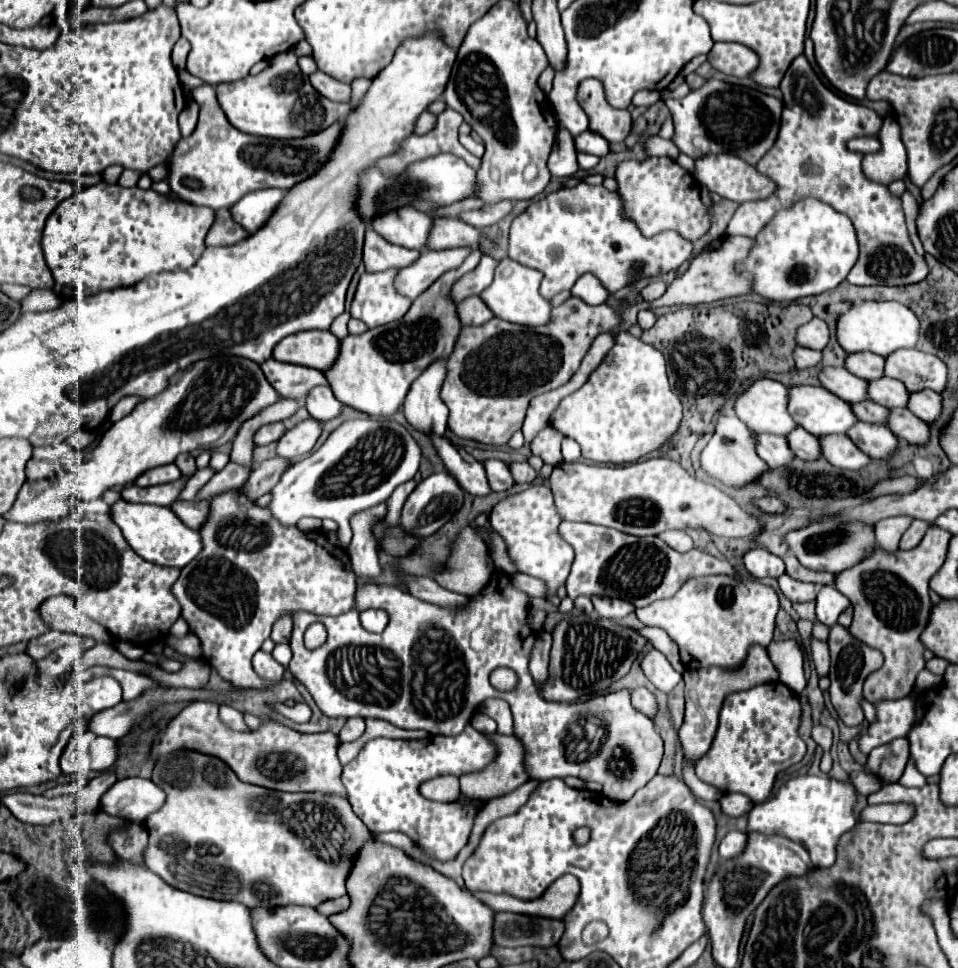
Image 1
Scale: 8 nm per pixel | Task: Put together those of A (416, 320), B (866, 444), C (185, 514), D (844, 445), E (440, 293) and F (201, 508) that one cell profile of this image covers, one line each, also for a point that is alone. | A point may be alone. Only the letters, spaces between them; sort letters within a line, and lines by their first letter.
A E
B
C F
D

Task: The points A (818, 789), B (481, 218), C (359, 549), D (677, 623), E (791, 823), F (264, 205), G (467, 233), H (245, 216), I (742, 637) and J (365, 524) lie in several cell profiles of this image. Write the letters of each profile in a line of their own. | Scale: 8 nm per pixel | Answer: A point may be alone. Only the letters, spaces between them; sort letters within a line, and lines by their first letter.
A E
B
C J
D I
F H
G

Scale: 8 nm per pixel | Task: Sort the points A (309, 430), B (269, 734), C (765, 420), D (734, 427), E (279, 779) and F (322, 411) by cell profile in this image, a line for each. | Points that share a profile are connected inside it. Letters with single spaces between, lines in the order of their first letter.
A
B E
C
D
F

